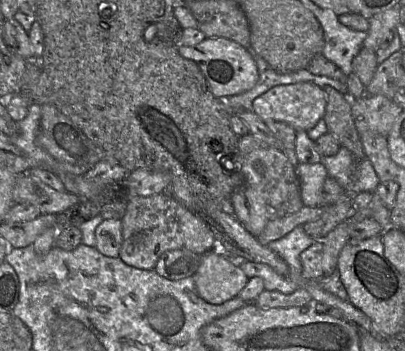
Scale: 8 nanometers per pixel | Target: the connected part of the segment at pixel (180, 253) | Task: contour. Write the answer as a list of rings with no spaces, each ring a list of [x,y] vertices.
[[[185,249],[166,251],[158,259],[154,270],[169,280],[181,280],[196,273],[201,257]]]

